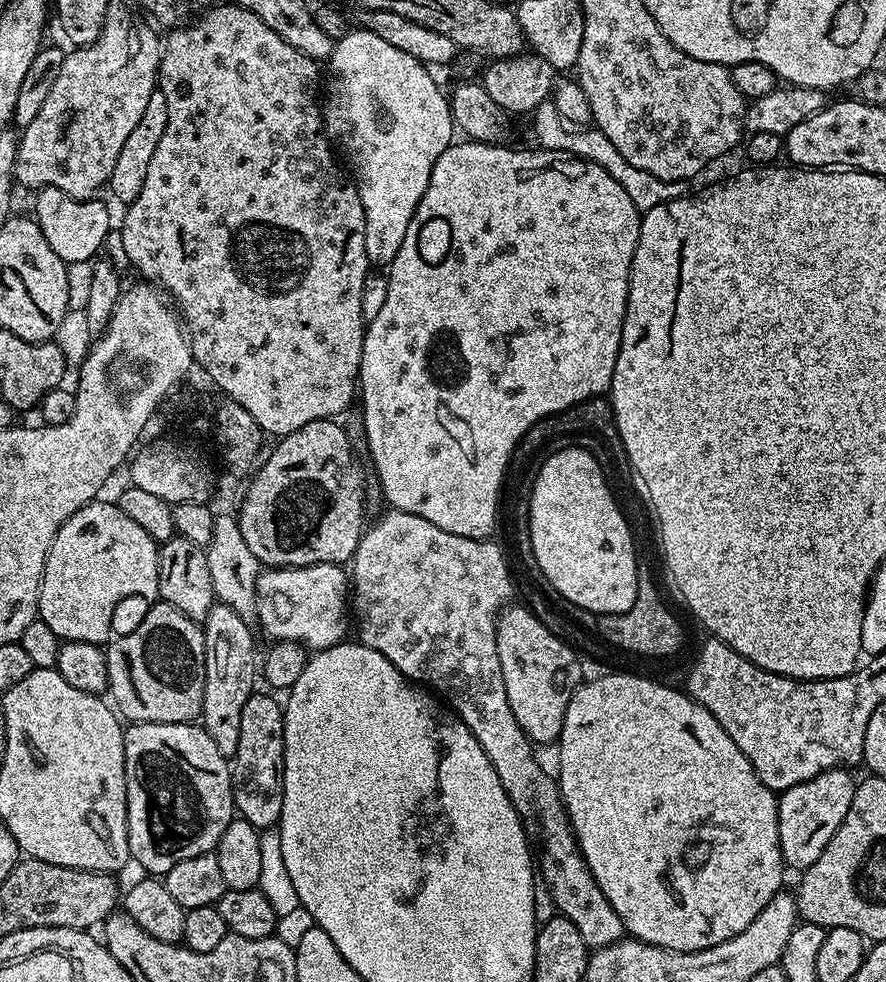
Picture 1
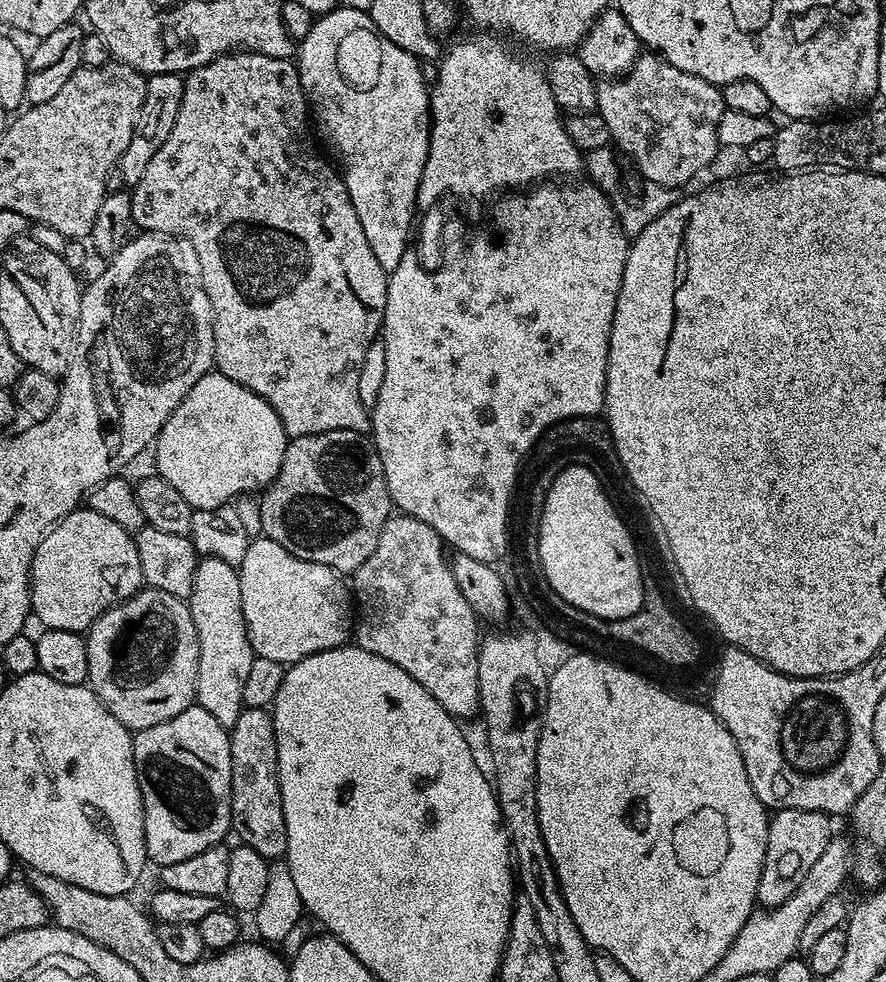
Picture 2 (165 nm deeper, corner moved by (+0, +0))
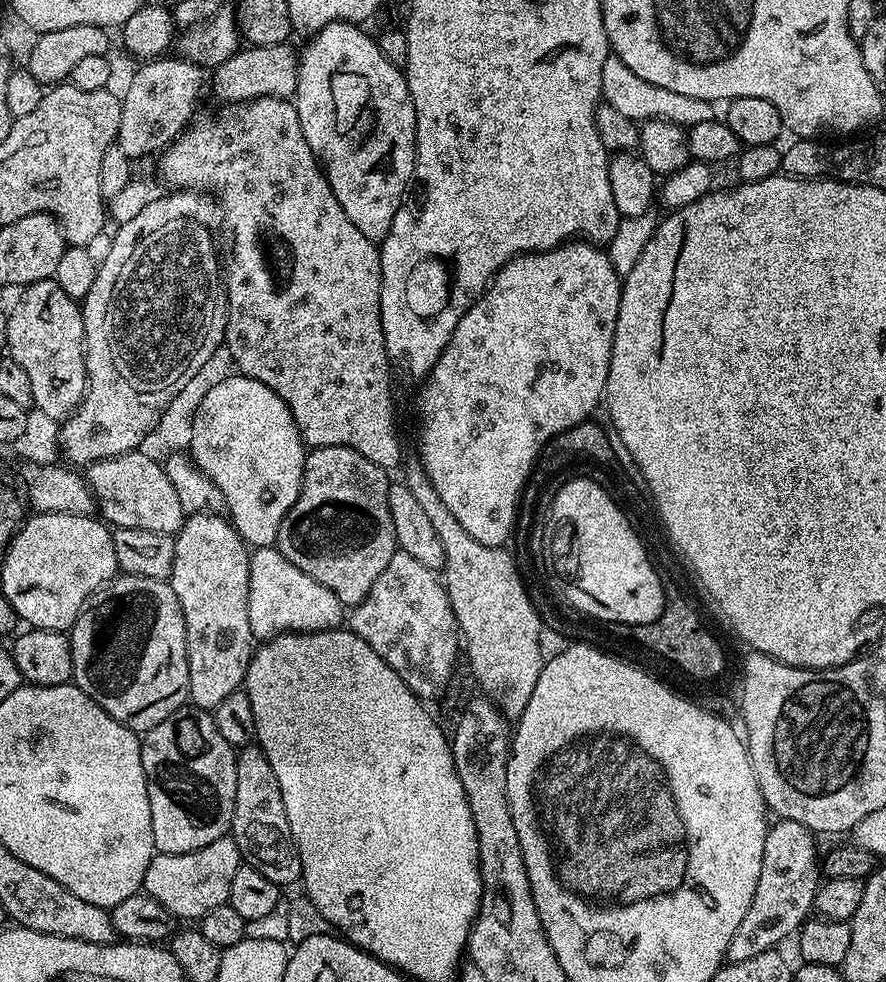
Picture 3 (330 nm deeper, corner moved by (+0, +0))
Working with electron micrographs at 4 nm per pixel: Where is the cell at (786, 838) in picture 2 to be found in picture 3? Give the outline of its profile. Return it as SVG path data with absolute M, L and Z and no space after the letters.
M777 819L766 834L762 850L762 874L758 874L758 890L734 938L730 938L727 959L746 962L754 954L773 951L788 935L799 933L800 925L809 919L816 903L816 889L822 883L822 864L816 860L817 837L804 824Z

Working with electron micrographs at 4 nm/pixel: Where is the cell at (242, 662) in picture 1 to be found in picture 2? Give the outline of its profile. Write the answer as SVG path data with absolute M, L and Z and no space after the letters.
M213 556L203 557L197 563L194 586L186 601L194 618L194 630L198 630L198 682L196 683L195 703L207 710L223 728L231 729L238 722L238 714L244 707L242 686L250 670L253 650L247 640L246 622L243 618L242 589L239 586L240 574L233 565L222 562Z

